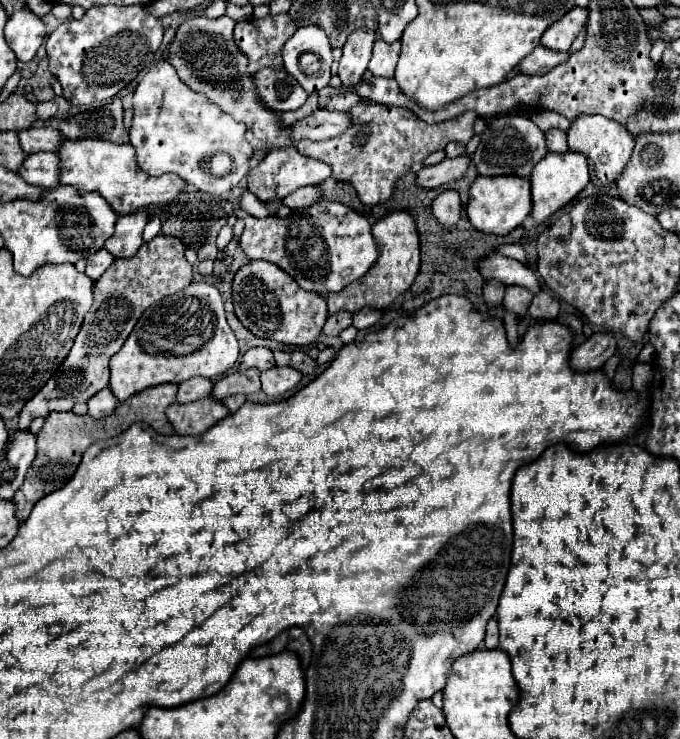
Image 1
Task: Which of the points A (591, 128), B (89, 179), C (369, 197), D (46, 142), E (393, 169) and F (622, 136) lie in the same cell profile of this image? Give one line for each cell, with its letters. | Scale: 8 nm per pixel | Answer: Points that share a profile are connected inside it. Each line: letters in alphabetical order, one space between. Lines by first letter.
A F
B
C E
D

